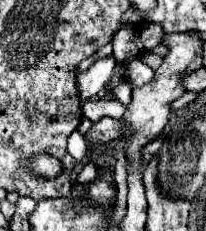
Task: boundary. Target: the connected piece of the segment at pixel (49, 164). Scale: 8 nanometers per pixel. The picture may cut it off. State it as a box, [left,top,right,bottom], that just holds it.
[33,155,61,177]

